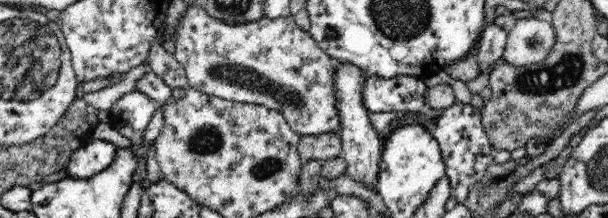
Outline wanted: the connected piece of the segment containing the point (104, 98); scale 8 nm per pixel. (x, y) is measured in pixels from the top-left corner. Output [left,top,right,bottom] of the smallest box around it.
[79,63,151,111]

